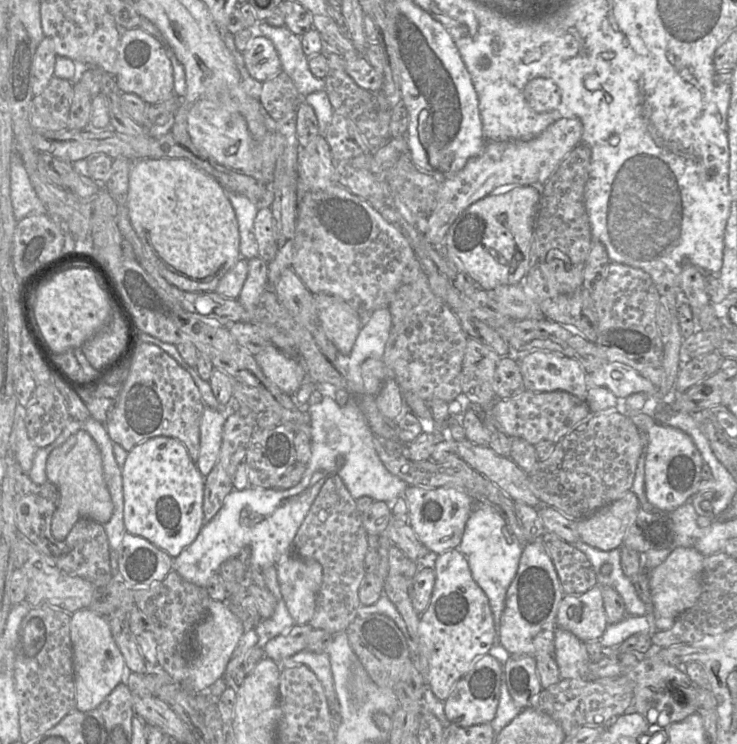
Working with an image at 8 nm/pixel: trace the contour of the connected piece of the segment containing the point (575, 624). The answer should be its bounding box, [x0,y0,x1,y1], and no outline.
[556,585,607,643]

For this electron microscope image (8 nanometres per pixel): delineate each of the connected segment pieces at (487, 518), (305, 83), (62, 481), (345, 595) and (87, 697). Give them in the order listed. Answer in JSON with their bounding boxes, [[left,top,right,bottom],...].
[[457,505,523,644],[254,21,325,98],[46,430,113,540],[293,478,369,635],[70,609,127,712]]

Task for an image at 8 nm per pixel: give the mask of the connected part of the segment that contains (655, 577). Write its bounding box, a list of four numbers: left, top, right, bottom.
[647,547,705,631]

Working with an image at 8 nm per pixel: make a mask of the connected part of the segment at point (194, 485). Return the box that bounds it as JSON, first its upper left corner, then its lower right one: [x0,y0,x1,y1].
[121,436,204,558]

